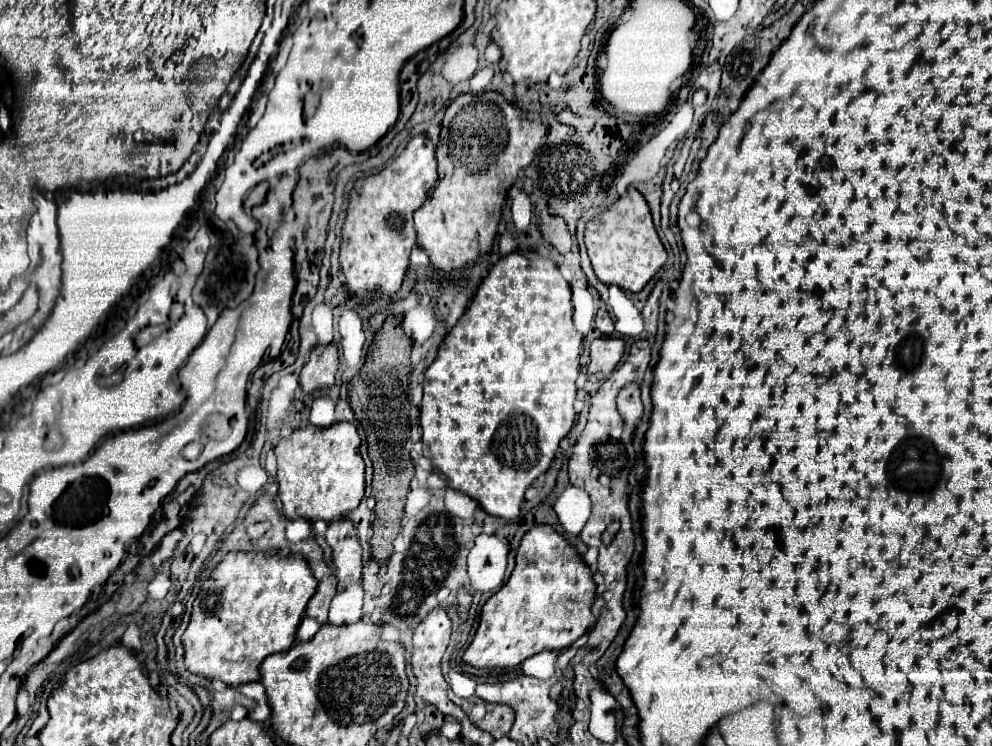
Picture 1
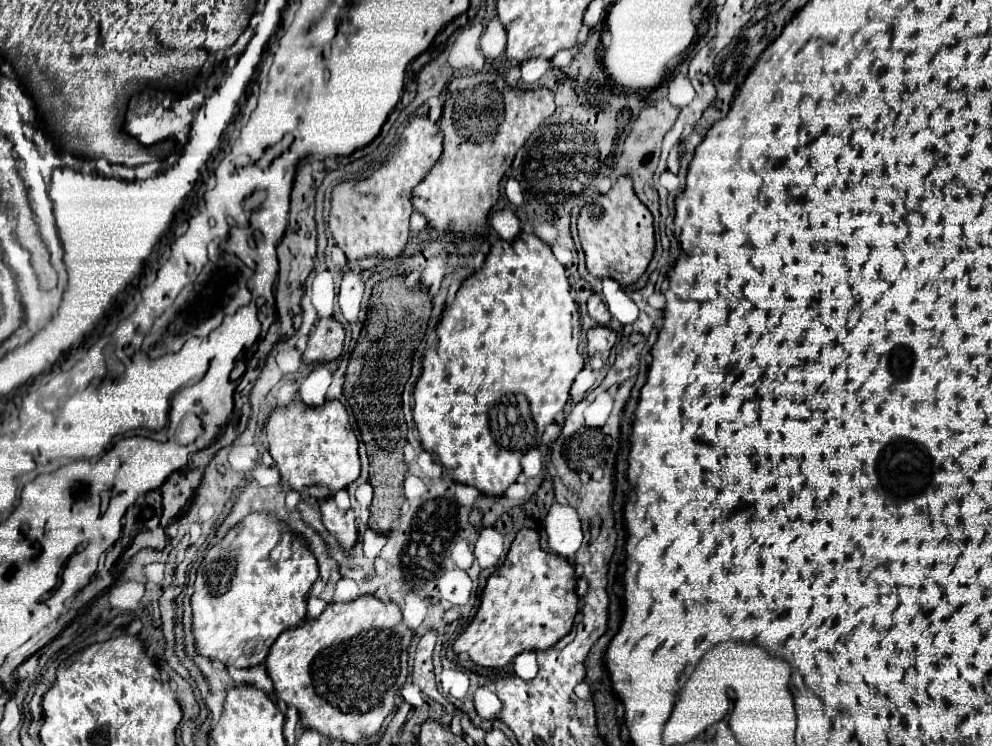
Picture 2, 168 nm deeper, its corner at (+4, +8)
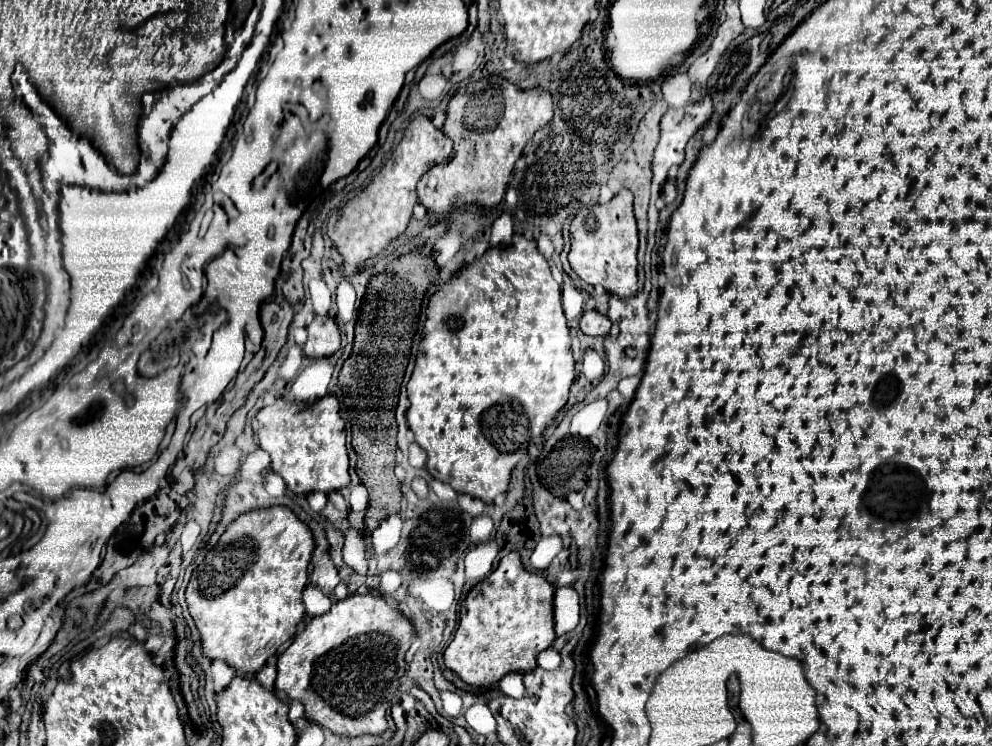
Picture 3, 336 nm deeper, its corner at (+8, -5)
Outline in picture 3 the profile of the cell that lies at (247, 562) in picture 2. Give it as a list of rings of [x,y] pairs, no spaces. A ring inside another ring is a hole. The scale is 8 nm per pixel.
[[[283,505],[265,507],[263,511],[247,511],[239,515],[221,535],[215,549],[207,551],[205,559],[193,569],[185,597],[189,613],[201,633],[203,653],[209,659],[221,659],[239,673],[255,675],[283,643],[291,641],[297,625],[305,615],[301,593],[309,583],[309,563],[315,549],[311,529]]]

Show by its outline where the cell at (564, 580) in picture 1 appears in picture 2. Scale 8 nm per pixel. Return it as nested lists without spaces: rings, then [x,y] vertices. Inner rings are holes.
[[[521,528],[507,560],[487,580],[475,620],[457,638],[453,650],[467,654],[479,666],[505,666],[525,650],[547,650],[567,636],[579,612],[577,604],[575,566],[567,558],[541,550],[537,530]]]

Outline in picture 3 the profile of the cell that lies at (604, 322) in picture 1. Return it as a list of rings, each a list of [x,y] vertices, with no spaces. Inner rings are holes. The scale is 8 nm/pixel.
[[[585,311],[583,313],[583,317],[581,317],[581,331],[585,333],[585,335],[607,335],[609,333],[609,329],[611,329],[611,321],[605,317],[605,315],[601,315],[599,311]]]

